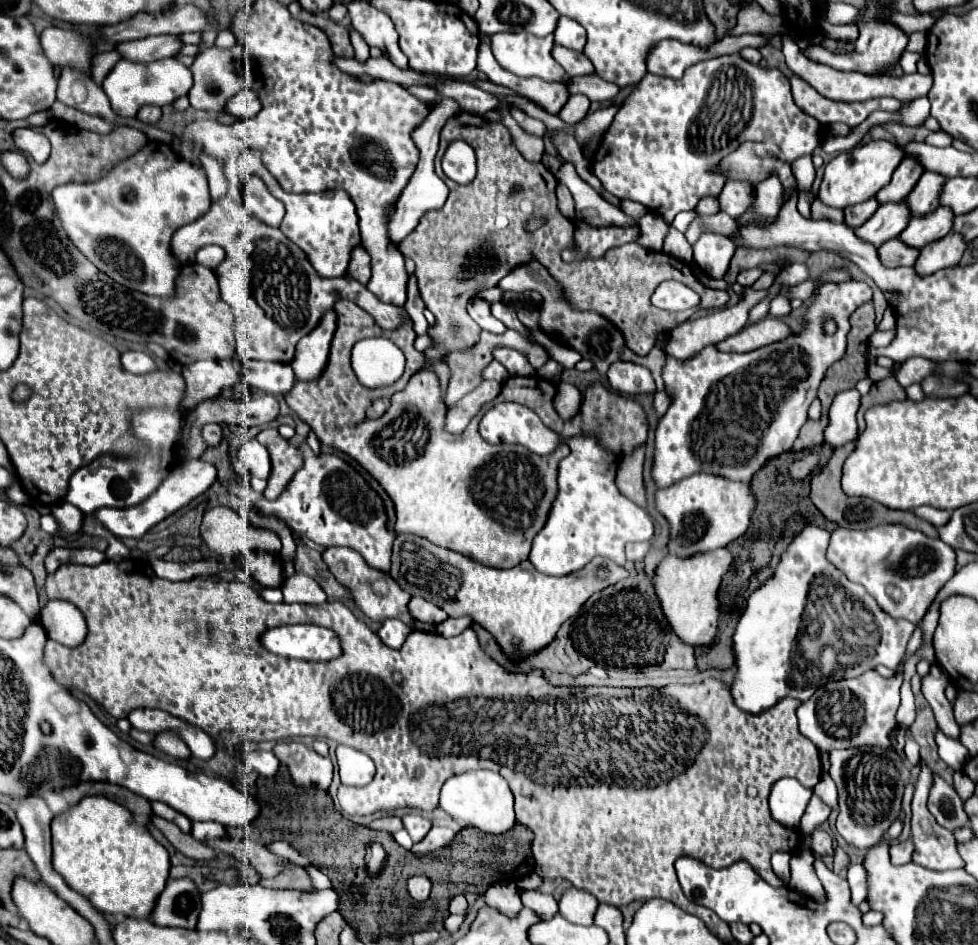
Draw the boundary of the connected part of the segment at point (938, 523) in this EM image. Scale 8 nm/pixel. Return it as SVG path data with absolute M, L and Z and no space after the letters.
M916 507L916 509L912 509L912 513L920 519L924 517L934 527L942 527L950 519L950 511L940 511L940 509L934 509L934 507Z

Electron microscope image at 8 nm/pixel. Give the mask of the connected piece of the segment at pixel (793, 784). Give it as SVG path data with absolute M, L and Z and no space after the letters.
M780 779L770 793L770 811L772 817L788 827L798 829L800 817L810 801L812 791L804 789L796 779Z

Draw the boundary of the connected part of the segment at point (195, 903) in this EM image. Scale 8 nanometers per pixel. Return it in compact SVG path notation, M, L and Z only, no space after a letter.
M174 879L156 899L150 921L160 927L194 929L200 913L200 893L190 879Z

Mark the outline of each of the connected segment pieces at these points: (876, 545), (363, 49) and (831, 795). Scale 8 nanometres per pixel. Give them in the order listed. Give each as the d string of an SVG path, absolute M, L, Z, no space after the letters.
M878 525L866 531L834 529L826 559L850 581L860 583L890 617L920 623L938 591L952 577L956 555L950 545L902 525Z
M352 31L350 33L350 37L352 37L352 45L354 45L354 51L356 51L356 59L360 61L360 63L364 63L370 55L368 55L368 45L364 45L362 41L360 41L360 35L356 33L356 31Z
M823 774L821 776L820 781L817 783L816 787L814 787L813 792L832 809L837 807L837 787L829 774Z

